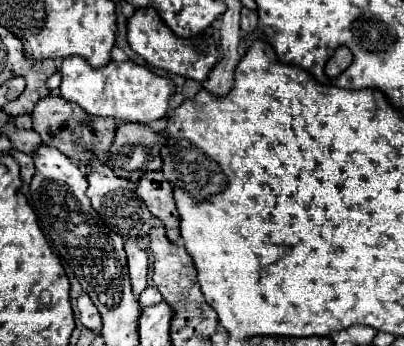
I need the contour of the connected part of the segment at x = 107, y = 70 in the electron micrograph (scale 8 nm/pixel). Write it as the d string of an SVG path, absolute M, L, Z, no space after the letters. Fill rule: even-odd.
M67 56L61 64L61 96L65 100L71 100L79 104L85 112L93 116L103 118L115 118L117 122L139 122L149 124L153 120L159 120L167 116L169 110L169 96L173 92L173 82L165 76L157 76L147 66L139 66L131 60L121 62L119 66L115 62L109 62L101 68L91 68L83 58L79 56Z

